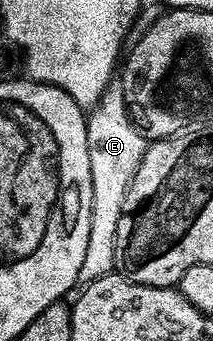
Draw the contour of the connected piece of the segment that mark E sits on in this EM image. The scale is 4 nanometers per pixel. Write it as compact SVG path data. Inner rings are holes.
M114 81L103 89L103 97L88 112L87 153L91 153L91 233L87 233L87 254L83 257L83 266L79 268L78 284L84 285L104 275L112 275L115 271L115 229L119 229L119 217L123 213L123 201L127 197L127 189L139 169L139 161L143 161L143 153L147 140L140 127L129 116L127 101L123 97L123 85Z

